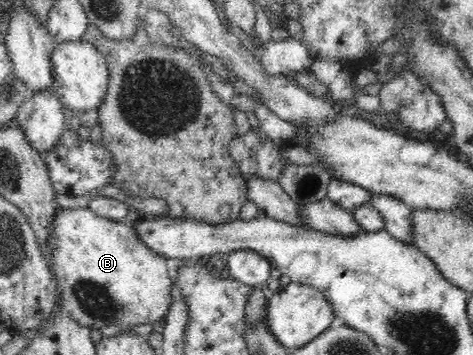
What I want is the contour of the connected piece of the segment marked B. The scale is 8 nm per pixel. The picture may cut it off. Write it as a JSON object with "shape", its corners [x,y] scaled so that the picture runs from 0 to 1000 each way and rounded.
{"shape":[[[125,586],[116,597],[112,659],[104,670],[110,761],[118,777],[129,834],[125,882],[142,882],[171,918],[207,927],[218,915],[252,918],[254,935],[277,932],[281,915],[347,907],[362,868],[364,746],[347,721],[336,721],[294,679],[273,623],[239,623],[205,611],[184,586]]]}

